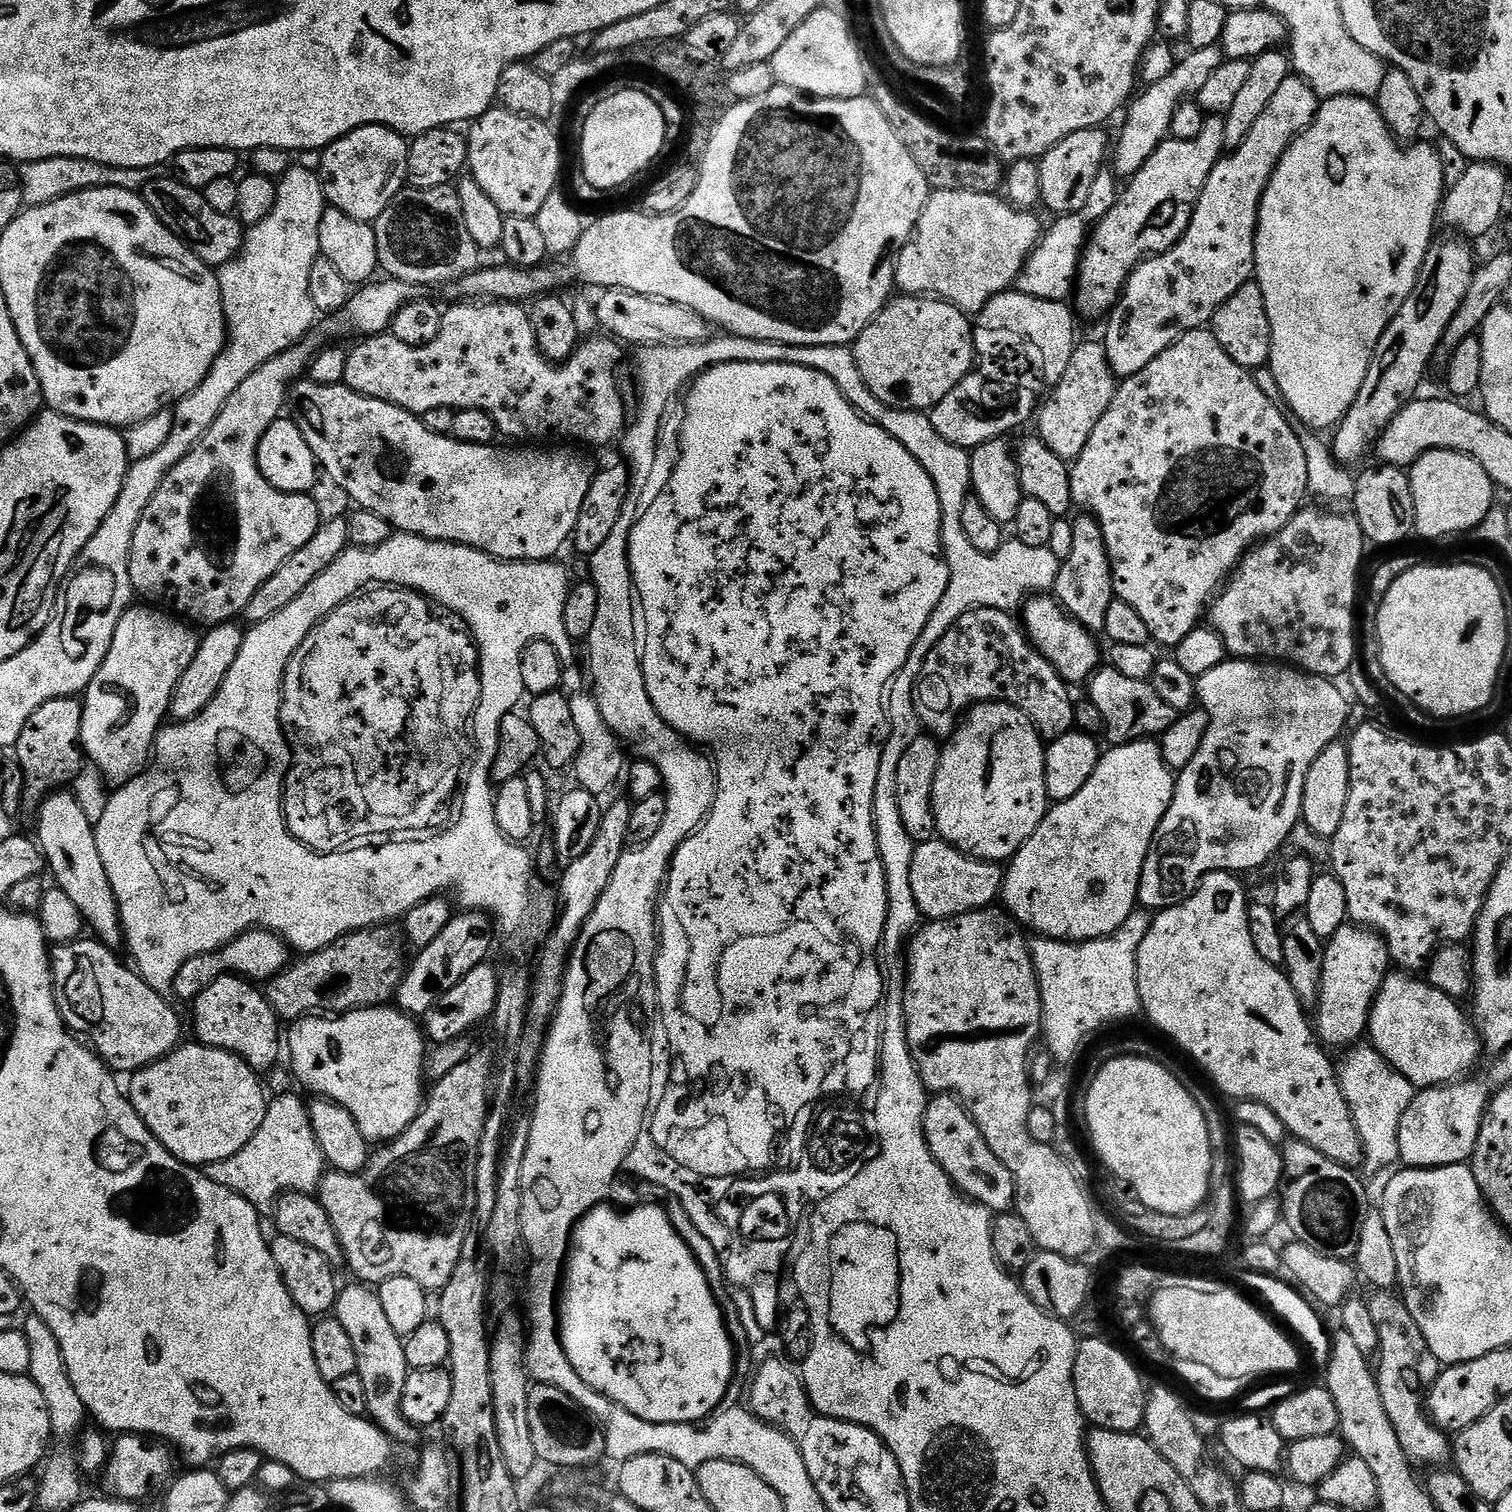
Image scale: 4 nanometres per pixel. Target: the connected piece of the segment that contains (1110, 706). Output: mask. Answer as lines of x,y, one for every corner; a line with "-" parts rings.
1104,666
1090,681
1092,696
1090,702
1098,706
1102,721
1102,732
1108,735
1108,744
1133,744
1135,740
1159,737
1172,725
1174,713
1170,706
1158,696
1158,690
1147,680
1125,678
1111,666

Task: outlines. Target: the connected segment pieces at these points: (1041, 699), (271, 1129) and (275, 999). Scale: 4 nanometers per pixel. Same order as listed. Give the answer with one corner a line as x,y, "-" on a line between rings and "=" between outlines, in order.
975,608
962,614
930,650
916,682
914,699
923,731
940,742
951,737
965,713
977,704
1014,706
1028,715
1041,740
1051,742
1073,731
1077,701
1072,700
1071,691
1068,681
1036,649
1013,613
=
272,1096
268,1102
268,1113
258,1126
258,1134
250,1138
242,1146
242,1150
235,1152
230,1158
219,1160
213,1164
207,1165
206,1174
210,1182
218,1182
218,1186
226,1186
242,1198
246,1198
261,1214
268,1214
276,1207
277,1200
285,1192
307,1192
315,1193
320,1187
321,1180
324,1179
326,1171
326,1161
322,1150
318,1146
318,1138
314,1134
314,1126
310,1122
308,1113
308,1104
300,1101
296,1096
=
380,926
375,931
364,928
361,932
351,932
322,950
307,953
297,964
289,963
266,984
267,998
277,1017
284,1022
295,1022
313,1014
343,1014
357,1008
387,1005
406,973
402,953
376,952
376,936
384,940
388,930

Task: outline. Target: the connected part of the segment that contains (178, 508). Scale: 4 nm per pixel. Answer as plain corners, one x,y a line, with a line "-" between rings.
319,330
313,331
303,342
294,345
293,348
288,348
274,358
270,358
258,370
254,370
254,374
250,374
250,378
246,378
246,382
242,382
242,386
238,386
238,390
234,390
234,394
230,394
230,402
224,407
222,414
218,414
214,426
210,426
210,430
206,430
206,434
196,443
195,448
190,450
190,454
186,454
186,458
182,458
182,462
178,462
178,466
174,466
174,470
170,470
170,474
166,474
162,486
158,488
158,494
154,494
154,498
151,498
145,513
142,514
141,521
138,522
137,529
134,530
133,545
130,546
130,582
133,593
139,599
140,596
144,599
141,601
152,606
159,606
161,609
183,618
189,625
201,624
201,629
204,630
215,628
217,624
235,621
243,613
250,598
254,598
254,590
258,590
262,586
262,582
266,582
266,578
270,578
270,574
274,574
274,570
278,570
278,566
282,566
282,562
286,562
286,558
290,558
290,554
302,550
302,546
306,546
306,542
310,542
310,538
314,538
314,534
320,529
322,515
320,516
319,506
311,500
313,497
303,492
279,492
274,486
270,486
270,482
266,482
266,478
260,473
256,455
262,434
266,434
266,430
270,430
273,422
281,419
283,412
280,411
283,410
284,403
286,405
289,403
290,385
299,381
309,371
312,361
316,359
325,344
323,334

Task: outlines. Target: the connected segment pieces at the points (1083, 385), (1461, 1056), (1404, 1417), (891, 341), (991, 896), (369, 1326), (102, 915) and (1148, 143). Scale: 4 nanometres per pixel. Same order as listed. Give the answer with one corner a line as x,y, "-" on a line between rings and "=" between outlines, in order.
1099,339
1077,343
1073,357
1066,367
1065,376
1051,389
1048,401
1041,403
1035,417
1035,431
1040,440
1058,454
1066,462
1075,462
1086,450
1086,442
1090,442
1090,434
1094,434
1094,426
1102,419
1102,414
1110,410
1110,402
1114,402
1118,378
1112,373
1108,355
=
1389,974
1372,1003
1372,1013
1368,1016
1367,1035
1373,1048
1379,1050
1382,1058
1394,1071
1399,1072
1415,1084
1417,1089
1438,1088
1467,1077
1472,1067
1482,1060
1482,1041
1479,1031
1470,1019
1469,1013
1460,1009
1461,1005
1452,1000
1442,990
1434,990
1427,979
1412,974
=
1380,1290
1367,1297
1368,1309
1374,1318
1374,1326
1378,1326
1378,1361
1374,1371
1378,1390
1382,1394
1382,1406
1386,1406
1386,1418
1394,1422
1394,1434
1398,1434
1398,1442
1402,1442
1402,1450
1406,1450
1406,1458
1417,1469
1436,1470
1447,1465
1454,1456
1454,1444
1449,1433
1437,1428
1432,1423
1426,1411
1426,1397
1434,1382
1442,1371
1442,1365
1437,1356
1432,1353
1422,1330
1418,1330
1418,1322
1414,1322
1414,1314
1404,1304
1403,1299
1395,1291
=
897,295
889,299
884,309
878,313
862,330
862,334
851,345
858,370
874,398
878,398
886,406
901,408
903,412
927,413
962,378
969,375
974,368
973,321
965,313
959,312
946,300
919,296
=
937,838
913,847
910,890
914,890
914,902
918,902
918,910
925,921
953,920
967,912
991,908
1001,899
1004,891
1004,868
991,860
976,860
973,856
967,856
965,852
959,852
953,844
=
352,1282
349,1288
341,1287
336,1298
334,1319
342,1322
346,1334
350,1334
350,1342
354,1342
354,1354
358,1354
356,1375
362,1378
366,1386
368,1416
393,1441
414,1443
418,1436
417,1429
408,1424
402,1414
402,1386
406,1386
410,1371
406,1362
406,1350
402,1337
394,1334
382,1310
379,1291
360,1282
=
57,790
40,803
35,813
35,839
44,854
47,871
56,875
55,887
61,888
70,897
70,902
78,906
85,925
93,928
95,939
107,948
116,950
124,943
124,933
120,927
120,911
114,898
114,890
110,886
110,878
106,874
106,866
102,866
102,854
98,854
96,829
82,814
71,791
=
1217,46
1194,48
1187,54
1189,56
1185,60
1184,57
1177,59
1170,74
1166,74
1166,78
1160,78
1158,82
1148,84
1145,92
1141,91
1127,105
1128,117
1125,118
1124,125
1120,128
1120,141
1117,144
1115,141
1114,144
1112,163
1114,162
1116,166
1114,172
1117,177
1131,178
1138,174
1138,170
1142,170
1142,166
1146,166
1150,154
1154,154
1154,150
1158,150
1158,146
1163,140
1169,139
1172,123
1180,105
1189,98
1195,97
1196,93
1202,90
1202,86
1206,86
1206,82
1210,82
1214,70
1218,70
1218,66
1226,59
1223,51

